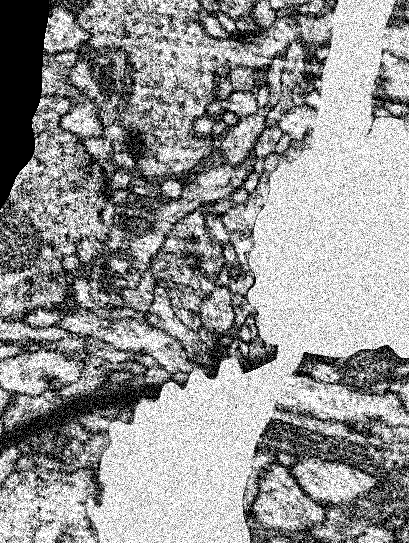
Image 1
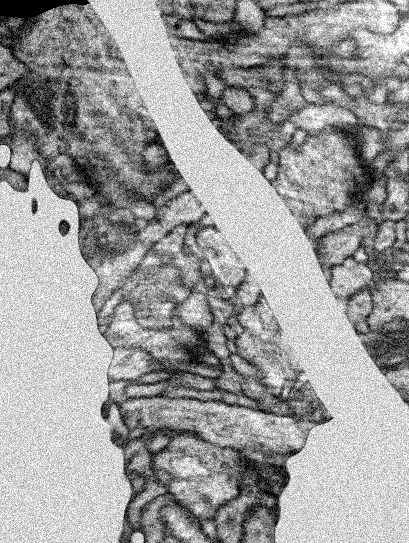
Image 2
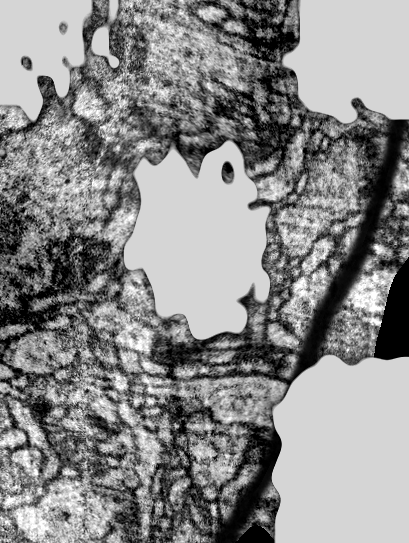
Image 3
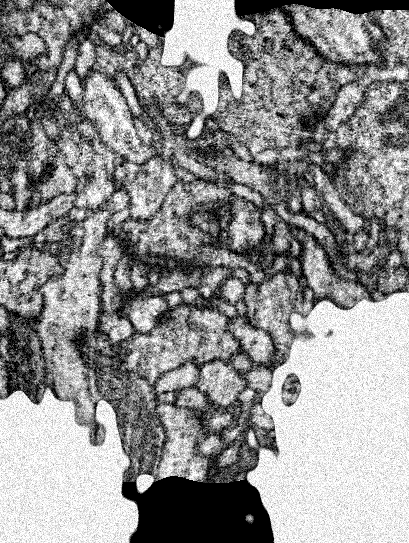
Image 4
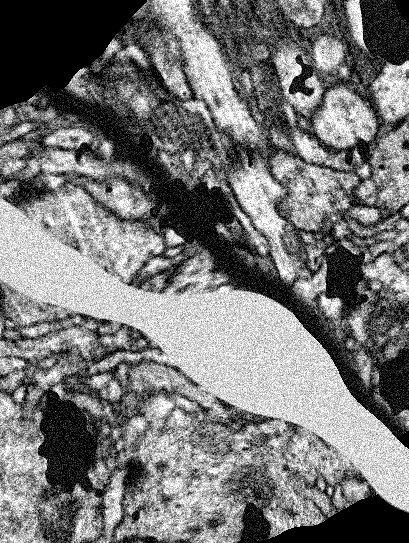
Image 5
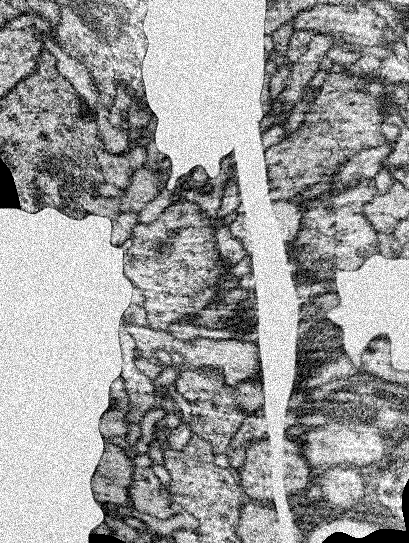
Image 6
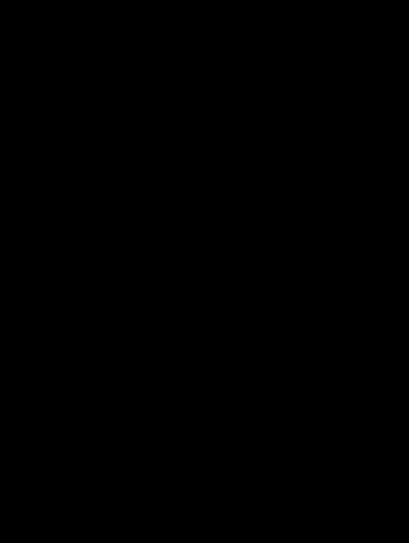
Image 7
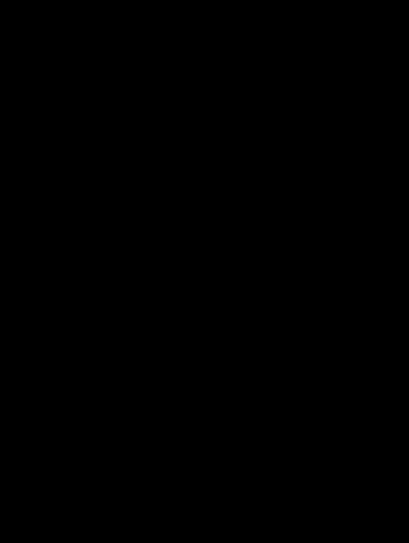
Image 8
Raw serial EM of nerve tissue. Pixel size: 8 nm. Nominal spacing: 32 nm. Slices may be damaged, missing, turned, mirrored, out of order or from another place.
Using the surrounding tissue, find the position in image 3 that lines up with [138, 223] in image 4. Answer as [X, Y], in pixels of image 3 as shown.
[157, 346]

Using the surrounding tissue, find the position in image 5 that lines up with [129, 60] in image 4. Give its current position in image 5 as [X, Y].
[328, 466]

